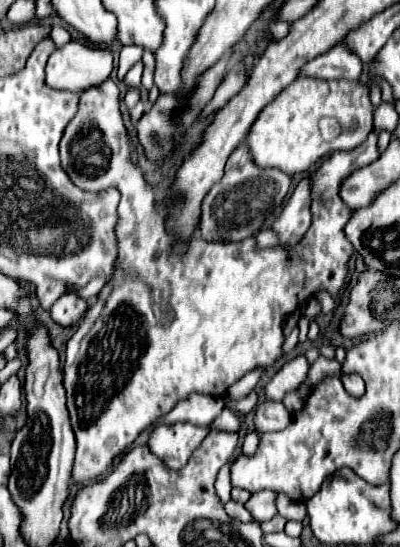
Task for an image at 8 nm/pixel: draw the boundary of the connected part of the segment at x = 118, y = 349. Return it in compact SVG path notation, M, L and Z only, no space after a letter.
M109 78L99 86L87 88L83 92L79 92L79 108L75 112L75 116L71 118L71 122L67 124L67 128L63 130L63 138L59 142L59 156L61 156L61 166L67 172L67 176L71 178L71 182L75 186L79 186L81 190L89 190L89 192L101 192L103 188L117 188L121 192L121 204L119 204L119 224L117 224L117 236L119 236L119 258L117 258L117 274L113 276L113 280L105 286L105 290L101 290L101 294L97 296L95 304L91 304L87 316L83 318L83 322L79 324L79 330L73 334L73 338L67 342L67 360L65 360L65 368L63 368L63 382L65 382L65 390L67 390L67 408L71 414L71 424L77 436L77 454L75 454L75 464L73 464L73 482L83 482L83 480L95 480L97 476L101 476L103 472L109 470L115 454L119 456L121 452L127 450L127 446L131 446L131 442L149 426L153 424L161 414L167 414L169 410L175 408L175 404L183 398L187 398L191 392L197 394L209 394L215 398L223 398L227 394L227 388L231 384L235 384L241 376L245 376L247 372L251 372L257 366L273 366L273 362L277 358L281 358L281 346L283 346L283 334L281 334L281 322L285 320L285 316L289 316L293 310L297 310L299 304L303 304L309 296L317 294L321 288L327 290L331 296L335 296L347 276L347 262L353 254L353 246L351 242L345 238L343 226L349 220L351 210L341 202L341 198L337 198L337 186L341 184L341 178L347 178L353 170L359 170L371 162L375 162L381 152L377 148L377 134L369 134L369 138L361 144L355 146L353 150L341 150L337 154L331 154L317 170L317 178L313 178L313 224L307 230L307 234L303 236L303 240L295 246L295 248L277 248L277 250L261 250L261 248L253 248L251 238L245 238L241 242L205 242L203 238L197 238L197 234L183 242L177 236L167 232L167 220L165 216L161 216L155 208L155 194L153 188L147 186L141 170L131 162L131 146L129 146L129 138L127 138L127 130L123 126L121 120L121 112L119 112L119 88L117 84Z

